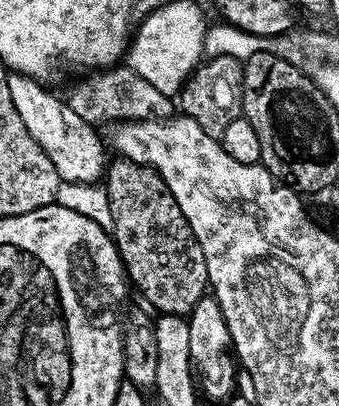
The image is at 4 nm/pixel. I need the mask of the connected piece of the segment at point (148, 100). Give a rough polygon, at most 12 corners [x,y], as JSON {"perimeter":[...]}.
{"perimeter":[[128,64],[85,75],[67,95],[90,123],[160,121],[174,102]]}

